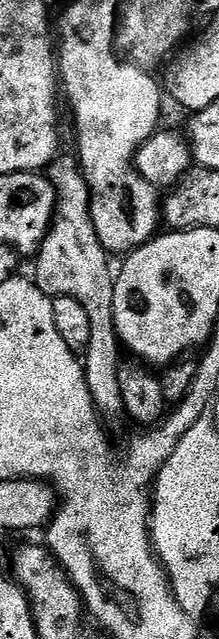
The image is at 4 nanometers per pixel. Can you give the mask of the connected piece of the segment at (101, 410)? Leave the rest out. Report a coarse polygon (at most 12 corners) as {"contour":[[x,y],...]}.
{"contour":[[75,156],[46,176],[56,213],[34,284],[90,319],[82,364],[101,422],[126,422],[114,269]]}

